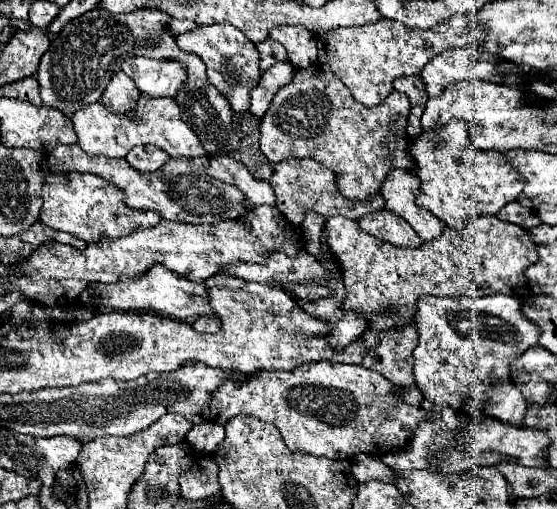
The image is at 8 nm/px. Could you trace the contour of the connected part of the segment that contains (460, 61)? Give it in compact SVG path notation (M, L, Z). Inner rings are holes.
M476 47L446 49L444 53L436 55L426 63L420 77L426 83L428 97L436 97L452 81L482 79L482 81L502 83L502 75L496 67L498 61L500 61L498 55L492 57L490 53L480 53L476 51Z

